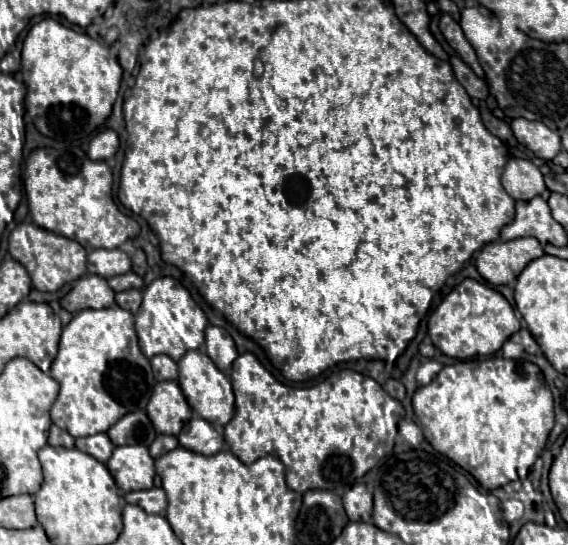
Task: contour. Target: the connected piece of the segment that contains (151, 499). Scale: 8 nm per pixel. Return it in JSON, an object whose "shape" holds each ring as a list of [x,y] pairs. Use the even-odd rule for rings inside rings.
{"shape":[[[152,488],[152,490],[138,490],[138,492],[128,492],[124,496],[128,504],[136,504],[144,508],[148,514],[164,514],[168,500],[162,488]]]}

